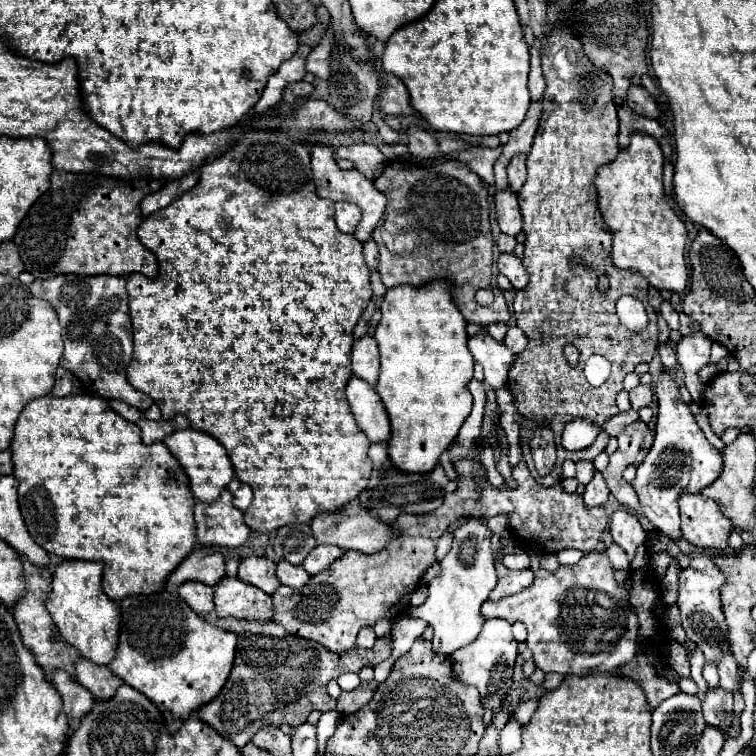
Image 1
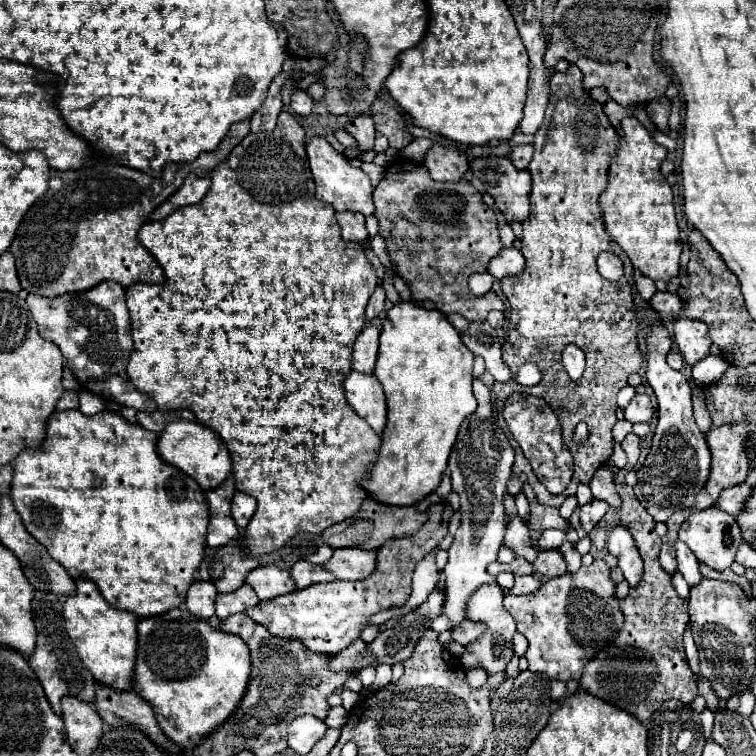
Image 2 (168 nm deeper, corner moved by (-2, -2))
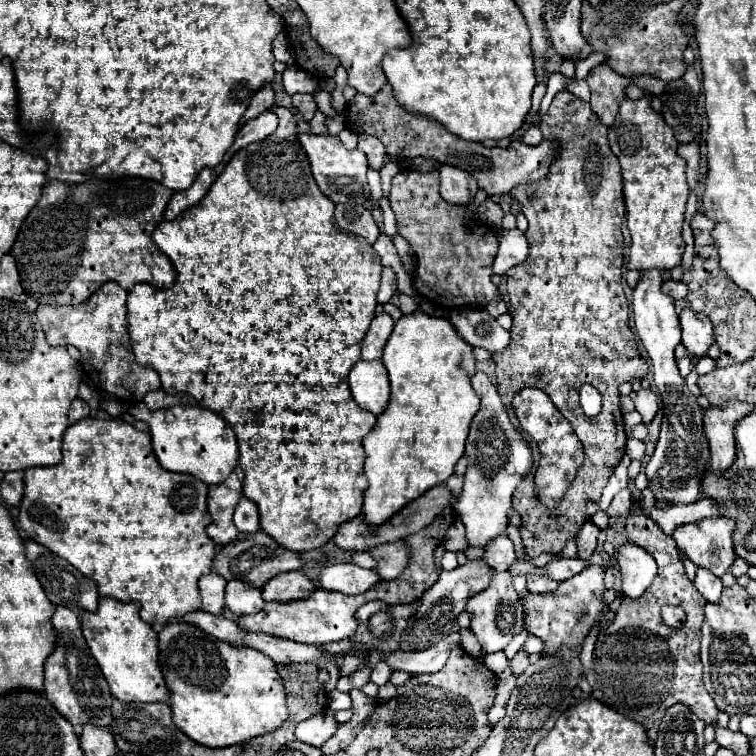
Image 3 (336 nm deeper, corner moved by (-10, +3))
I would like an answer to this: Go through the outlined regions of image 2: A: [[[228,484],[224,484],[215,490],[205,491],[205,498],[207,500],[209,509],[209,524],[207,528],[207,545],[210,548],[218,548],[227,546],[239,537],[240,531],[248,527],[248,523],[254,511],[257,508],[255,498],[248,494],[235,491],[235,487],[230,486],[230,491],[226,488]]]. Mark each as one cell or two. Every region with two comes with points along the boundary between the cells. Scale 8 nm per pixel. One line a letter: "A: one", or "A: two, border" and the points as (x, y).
A: two, border (235, 491), (230, 501), (230, 514), (232, 520), (241, 529)

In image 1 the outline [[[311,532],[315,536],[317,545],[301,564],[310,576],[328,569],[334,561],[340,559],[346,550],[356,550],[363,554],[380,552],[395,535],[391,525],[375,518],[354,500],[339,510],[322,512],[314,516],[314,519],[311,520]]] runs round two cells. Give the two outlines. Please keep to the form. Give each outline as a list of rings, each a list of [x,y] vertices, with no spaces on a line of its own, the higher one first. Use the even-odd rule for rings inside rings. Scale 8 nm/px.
[[[351,501],[336,511],[322,512],[311,520],[311,532],[315,536],[317,545],[330,544],[344,551],[356,550],[363,554],[380,552],[388,541],[395,535],[391,525],[375,518],[366,508],[359,506],[356,501]]]
[[[330,544],[316,545],[301,564],[310,576],[328,569],[331,564],[344,554],[344,550]]]

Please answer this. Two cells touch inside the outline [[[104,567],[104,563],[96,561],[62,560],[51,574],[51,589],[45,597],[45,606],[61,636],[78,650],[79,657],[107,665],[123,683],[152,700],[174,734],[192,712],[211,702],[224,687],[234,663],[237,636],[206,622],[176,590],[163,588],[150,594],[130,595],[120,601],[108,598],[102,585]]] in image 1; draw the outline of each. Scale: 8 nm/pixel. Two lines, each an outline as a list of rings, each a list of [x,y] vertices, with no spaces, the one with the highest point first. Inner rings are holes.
[[[62,560],[51,574],[51,589],[45,597],[45,606],[64,640],[78,650],[79,657],[99,665],[108,665],[116,655],[121,621],[117,601],[104,593],[104,567],[96,561]]]
[[[163,588],[150,594],[136,594],[117,601],[121,613],[116,655],[107,665],[123,683],[152,700],[166,719],[171,734],[178,732],[192,712],[211,702],[224,687],[236,653],[236,634],[217,628],[188,606],[176,590]]]

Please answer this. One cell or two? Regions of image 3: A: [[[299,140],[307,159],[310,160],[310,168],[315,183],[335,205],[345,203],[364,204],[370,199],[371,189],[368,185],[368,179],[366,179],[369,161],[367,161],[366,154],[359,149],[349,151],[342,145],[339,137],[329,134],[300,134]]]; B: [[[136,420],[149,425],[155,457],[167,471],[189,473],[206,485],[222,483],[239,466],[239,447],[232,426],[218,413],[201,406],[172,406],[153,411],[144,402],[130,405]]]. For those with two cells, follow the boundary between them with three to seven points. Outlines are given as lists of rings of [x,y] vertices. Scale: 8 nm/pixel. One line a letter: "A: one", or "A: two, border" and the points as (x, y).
A: one
B: one

